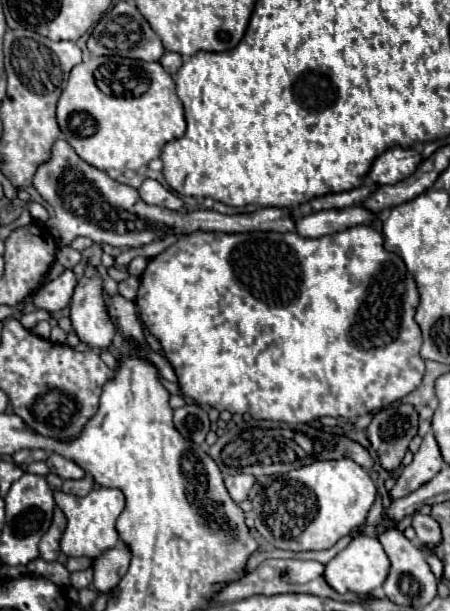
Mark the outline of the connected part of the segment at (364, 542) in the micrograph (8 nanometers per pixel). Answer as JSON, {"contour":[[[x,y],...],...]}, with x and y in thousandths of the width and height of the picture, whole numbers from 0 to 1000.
{"contour":[[[800,876],[800,879],[782,882],[773,889],[773,895],[760,899],[724,925],[724,951],[751,971],[769,971],[769,967],[782,967],[782,971],[827,971],[827,967],[836,967],[836,964],[849,961],[849,954],[858,951],[862,935],[867,935],[867,915],[862,915],[858,902],[849,899],[840,879]]]}

